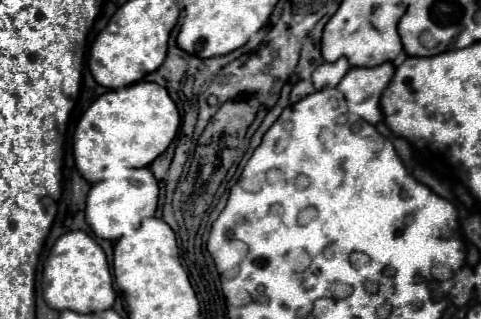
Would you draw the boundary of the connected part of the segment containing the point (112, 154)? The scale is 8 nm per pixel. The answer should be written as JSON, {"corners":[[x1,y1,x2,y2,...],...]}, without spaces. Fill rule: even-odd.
{"corners":[[136,82,102,94,82,116,74,132,74,162,90,184,106,180,118,168,150,166,174,140,181,117,166,88,156,82]]}

